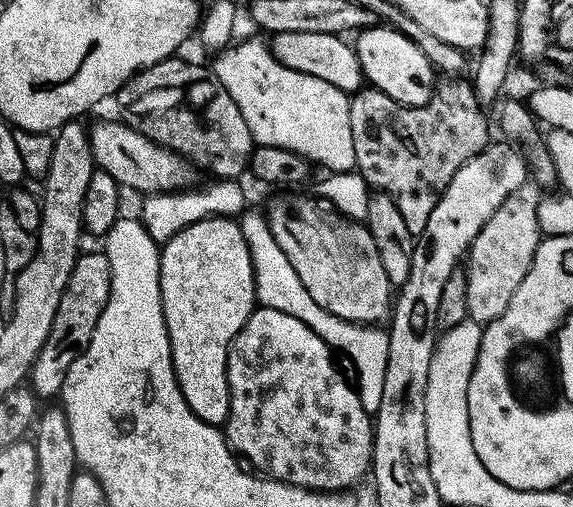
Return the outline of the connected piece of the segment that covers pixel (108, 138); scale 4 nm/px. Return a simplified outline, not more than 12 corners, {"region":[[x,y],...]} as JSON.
{"region":[[97,119],[97,169],[121,189],[189,187],[191,160],[139,127]]}

